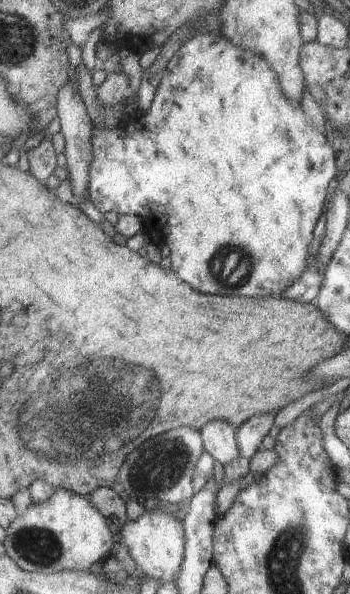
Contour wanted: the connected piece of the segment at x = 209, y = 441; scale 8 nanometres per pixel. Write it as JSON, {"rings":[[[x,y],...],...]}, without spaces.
{"rings":[[[224,420],[207,421],[200,429],[203,451],[209,453],[222,465],[235,460],[238,448],[235,427]]]}

